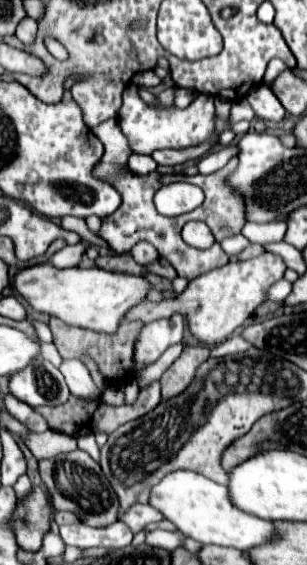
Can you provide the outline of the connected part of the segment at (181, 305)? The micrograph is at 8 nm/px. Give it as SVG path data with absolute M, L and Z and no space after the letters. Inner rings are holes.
M260 254L254 260L244 260L244 262L228 262L220 268L208 270L204 274L200 274L198 278L194 278L188 288L172 302L144 302L140 304L140 308L136 308L136 312L132 312L132 316L128 316L128 320L142 320L142 322L152 322L158 318L168 318L174 312L180 312L182 316L188 318L190 324L190 332L202 340L208 346L214 346L222 340L226 340L236 328L244 326L246 320L256 312L256 308L260 304L264 304L268 300L268 290L274 282L282 280L286 272L286 264L284 260L280 260L280 256L276 254Z

